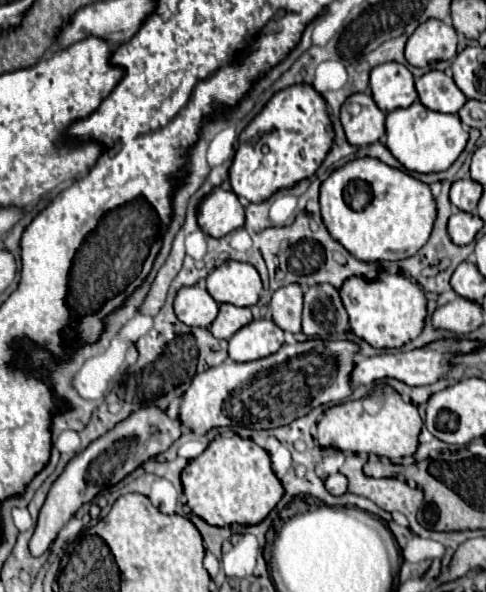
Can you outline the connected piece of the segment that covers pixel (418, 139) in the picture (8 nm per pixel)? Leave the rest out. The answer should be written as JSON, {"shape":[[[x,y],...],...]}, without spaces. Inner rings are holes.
{"shape":[[[414,101],[406,109],[394,109],[386,115],[386,147],[408,169],[416,173],[440,173],[446,171],[458,155],[464,151],[468,131],[462,127],[456,115],[446,115],[426,109],[420,101]]]}

